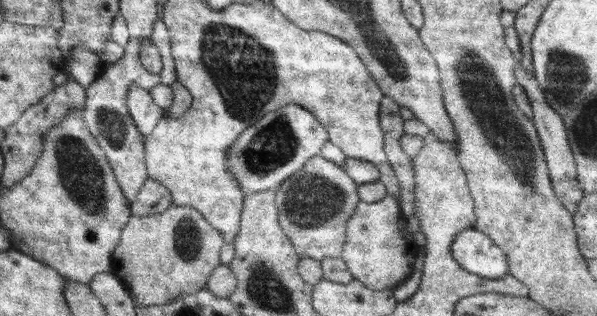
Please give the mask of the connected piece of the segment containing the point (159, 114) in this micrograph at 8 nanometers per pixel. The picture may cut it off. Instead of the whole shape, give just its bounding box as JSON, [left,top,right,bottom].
[126,85,165,141]

